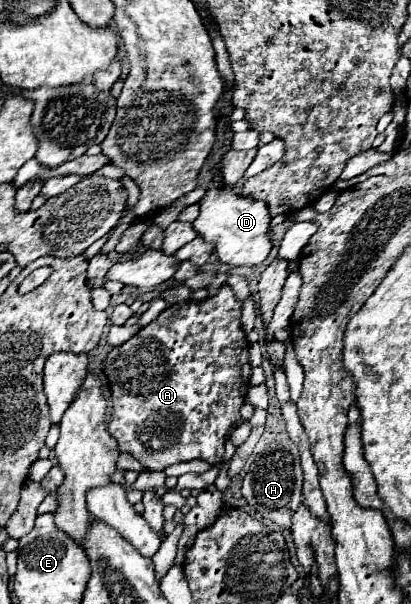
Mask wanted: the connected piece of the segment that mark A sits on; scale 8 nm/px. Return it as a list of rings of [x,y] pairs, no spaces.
[[[224,285],[218,295],[208,301],[190,301],[168,307],[150,325],[142,327],[138,335],[108,353],[104,361],[112,405],[108,429],[118,441],[118,449],[134,455],[144,469],[164,471],[174,463],[192,459],[204,459],[212,465],[224,461],[224,445],[236,427],[236,421],[240,421],[240,407],[244,403],[244,393],[248,393],[248,381],[252,375],[246,335],[240,325],[240,307],[242,303],[234,297],[232,289]]]

